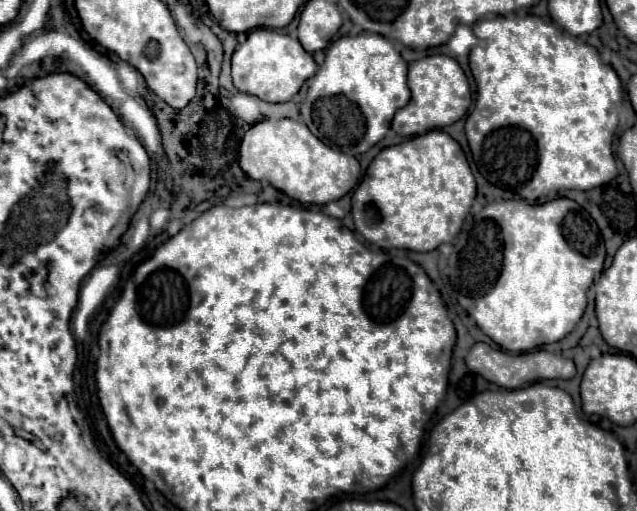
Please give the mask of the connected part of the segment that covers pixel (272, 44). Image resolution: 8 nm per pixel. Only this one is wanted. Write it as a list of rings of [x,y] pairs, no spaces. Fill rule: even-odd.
[[[258,28],[248,34],[246,42],[232,56],[232,78],[234,86],[242,92],[254,94],[264,102],[288,102],[292,100],[302,84],[316,74],[316,62],[312,54],[304,52],[296,38],[278,34],[270,28]]]

